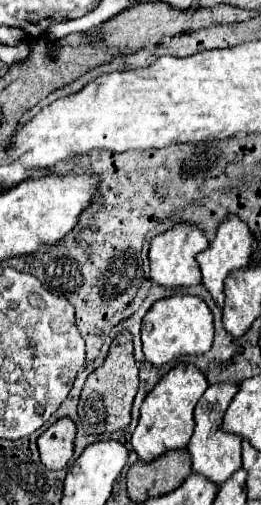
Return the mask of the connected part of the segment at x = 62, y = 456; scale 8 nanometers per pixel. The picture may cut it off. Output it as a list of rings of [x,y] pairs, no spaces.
[[[62,417],[38,437],[40,459],[48,469],[58,471],[70,463],[74,455],[74,435],[74,421],[70,417]]]

